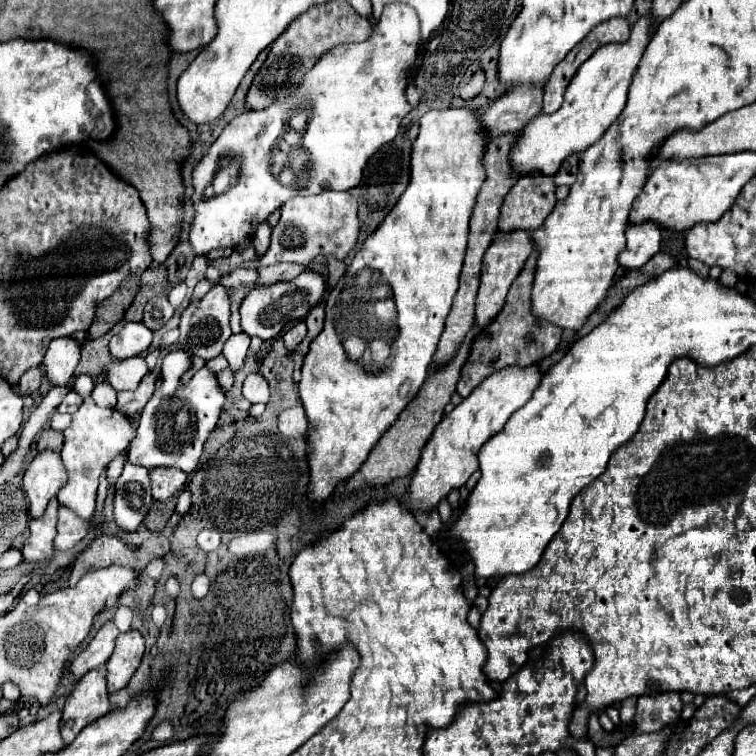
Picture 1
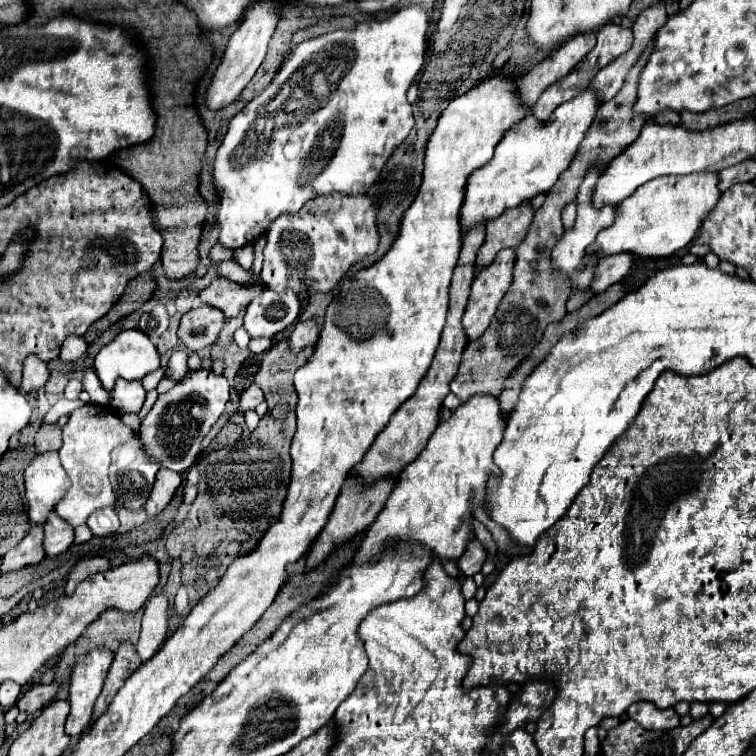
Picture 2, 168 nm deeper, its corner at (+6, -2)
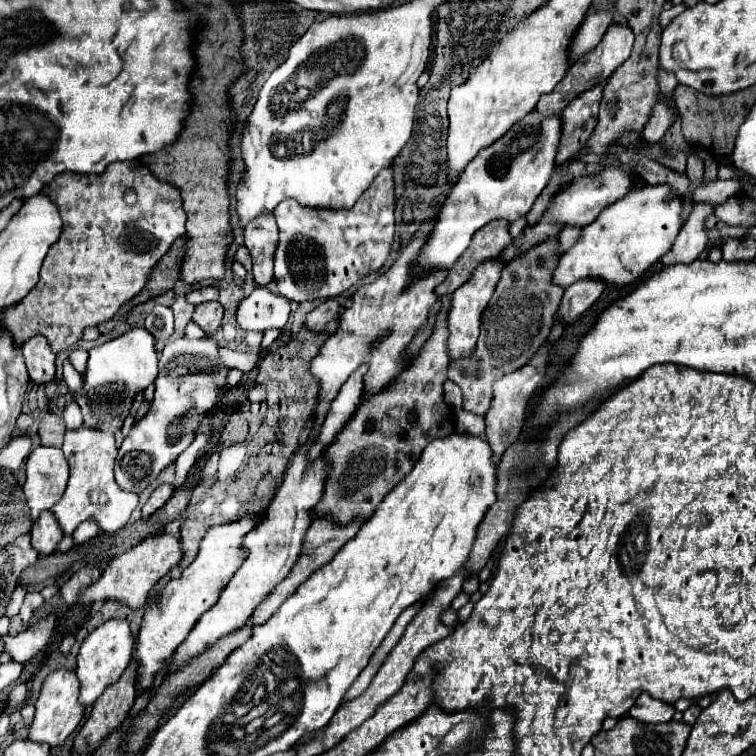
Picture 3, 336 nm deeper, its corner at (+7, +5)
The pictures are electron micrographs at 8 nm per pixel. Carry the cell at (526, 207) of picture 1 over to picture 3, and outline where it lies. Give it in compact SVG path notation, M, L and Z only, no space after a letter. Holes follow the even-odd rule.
M494 220L494 222L486 224L484 228L480 228L474 234L474 240L470 242L470 248L448 270L446 280L442 284L438 284L436 294L438 296L444 296L446 292L452 294L456 288L460 288L460 284L464 284L472 276L472 270L478 264L498 256L498 252L510 240L512 240L512 236L508 234L508 222L504 222L504 220Z

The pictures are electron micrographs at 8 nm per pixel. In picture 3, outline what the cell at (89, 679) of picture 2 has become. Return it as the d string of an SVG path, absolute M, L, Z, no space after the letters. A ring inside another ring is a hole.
M112 618L106 620L102 626L98 626L94 632L86 636L86 640L80 646L78 652L78 666L76 676L80 680L80 702L84 706L90 706L96 702L98 696L106 690L110 680L118 680L118 676L124 672L126 664L132 660L132 648L134 648L134 634L130 630L130 622L124 618Z

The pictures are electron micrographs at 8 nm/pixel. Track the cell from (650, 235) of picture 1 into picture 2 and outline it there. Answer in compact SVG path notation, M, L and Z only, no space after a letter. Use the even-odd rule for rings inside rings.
M617 253L617 255L603 257L599 261L597 271L595 271L591 291L593 293L603 293L607 287L621 281L631 271L633 263L635 263L635 257L631 253Z

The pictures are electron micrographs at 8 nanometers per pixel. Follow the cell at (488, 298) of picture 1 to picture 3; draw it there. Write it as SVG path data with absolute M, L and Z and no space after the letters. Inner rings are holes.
M488 260L484 264L480 264L470 280L466 280L466 284L462 284L454 294L452 294L452 308L448 312L448 330L450 330L450 336L448 336L448 354L452 360L458 360L458 358L470 358L474 348L476 348L476 340L478 340L478 334L480 334L480 316L484 312L484 308L488 306L488 300L494 292L494 286L498 284L500 280L500 272L502 272L502 264L496 262L496 260Z

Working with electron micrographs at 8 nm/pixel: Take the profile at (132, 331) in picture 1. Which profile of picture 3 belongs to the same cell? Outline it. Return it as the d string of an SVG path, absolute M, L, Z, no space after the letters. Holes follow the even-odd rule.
M132 328L130 332L90 350L86 372L82 374L84 386L80 392L74 392L72 398L80 406L84 416L84 426L102 428L102 432L116 432L124 426L124 420L130 414L134 396L144 392L154 384L158 376L158 356L154 350L154 336L146 328ZM102 402L108 402L102 406Z

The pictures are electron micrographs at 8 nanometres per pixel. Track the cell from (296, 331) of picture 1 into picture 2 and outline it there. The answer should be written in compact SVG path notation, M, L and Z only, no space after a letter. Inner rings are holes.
M299 321L289 337L289 349L291 353L299 353L307 347L313 347L319 337L319 327L313 321Z

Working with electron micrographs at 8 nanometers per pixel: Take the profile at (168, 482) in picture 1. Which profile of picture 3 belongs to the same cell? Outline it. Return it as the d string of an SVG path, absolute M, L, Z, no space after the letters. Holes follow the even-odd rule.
M170 484L158 486L158 488L152 492L152 496L148 498L148 502L142 506L142 518L150 518L158 508L162 508L162 506L170 500L172 492L174 492L174 490L172 490Z

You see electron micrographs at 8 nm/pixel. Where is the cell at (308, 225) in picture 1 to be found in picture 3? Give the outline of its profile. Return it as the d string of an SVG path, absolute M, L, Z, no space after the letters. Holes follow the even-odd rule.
M390 166L378 172L374 182L366 188L366 192L352 208L308 208L300 206L296 200L284 200L282 204L278 204L278 208L274 210L280 228L280 244L274 256L274 280L278 284L278 294L292 302L334 298L344 294L362 276L380 270L394 242L394 204L394 182Z

